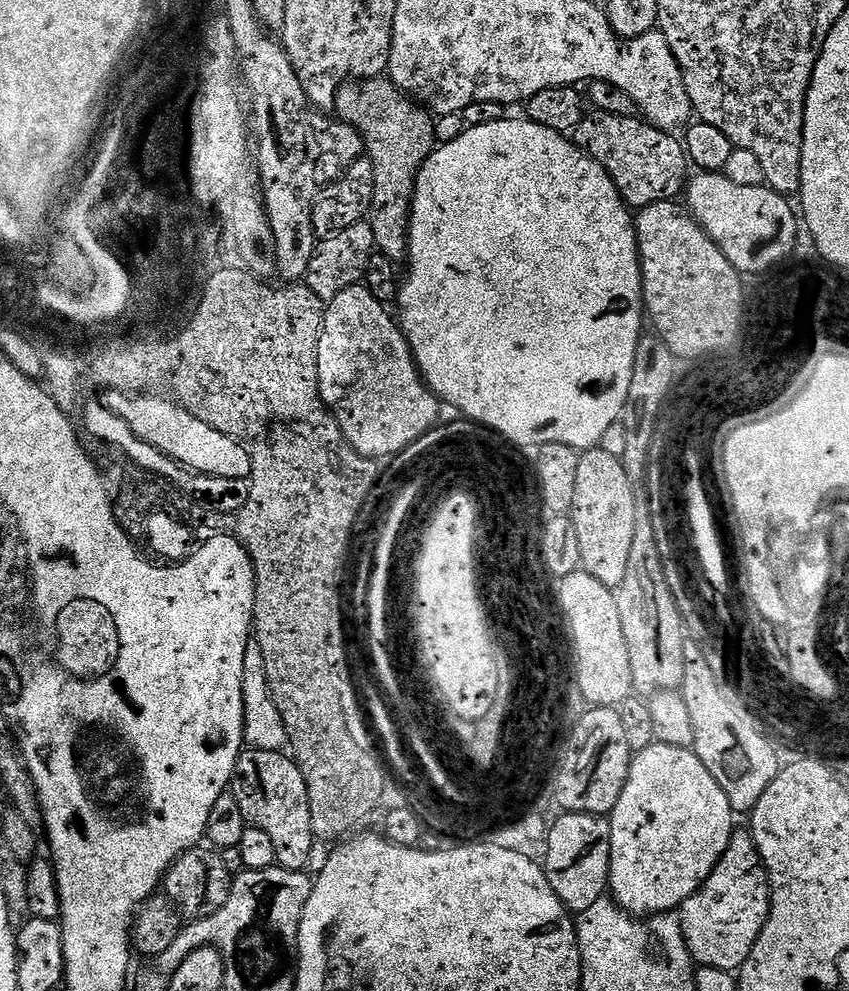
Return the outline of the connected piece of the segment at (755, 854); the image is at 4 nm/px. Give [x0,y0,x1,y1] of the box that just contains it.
[678,830,772,973]

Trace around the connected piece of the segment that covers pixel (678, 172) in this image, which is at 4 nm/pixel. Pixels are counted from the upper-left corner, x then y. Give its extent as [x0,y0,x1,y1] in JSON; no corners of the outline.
[574,111,690,210]

